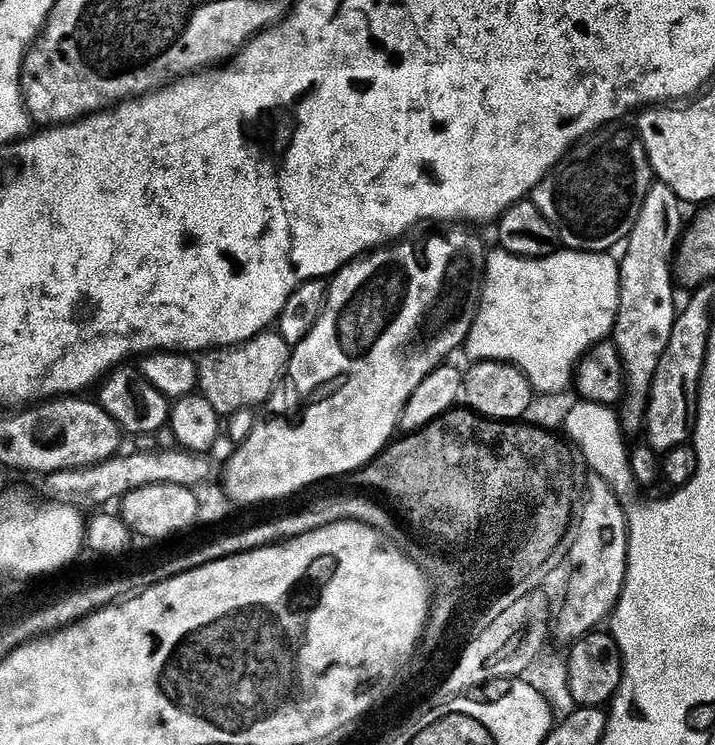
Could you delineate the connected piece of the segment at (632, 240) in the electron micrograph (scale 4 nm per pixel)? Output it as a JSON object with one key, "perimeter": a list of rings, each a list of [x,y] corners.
{"perimeter":[[[653,183],[644,197],[644,205],[636,216],[636,225],[628,235],[620,260],[620,309],[616,315],[614,343],[623,364],[628,412],[632,416],[645,415],[654,374],[676,321],[678,303],[672,293],[672,270],[668,263],[676,252],[676,242],[682,238],[680,226],[684,216],[680,208],[682,201],[670,186]]]}

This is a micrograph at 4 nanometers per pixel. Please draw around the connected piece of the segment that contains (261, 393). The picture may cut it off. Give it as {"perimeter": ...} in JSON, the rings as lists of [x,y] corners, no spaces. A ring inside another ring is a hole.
{"perimeter":[[[276,330],[257,332],[244,344],[209,350],[199,357],[199,395],[204,396],[222,418],[228,418],[243,408],[252,408],[255,404],[267,405],[272,393],[277,391],[288,367],[290,344],[272,331]]]}

